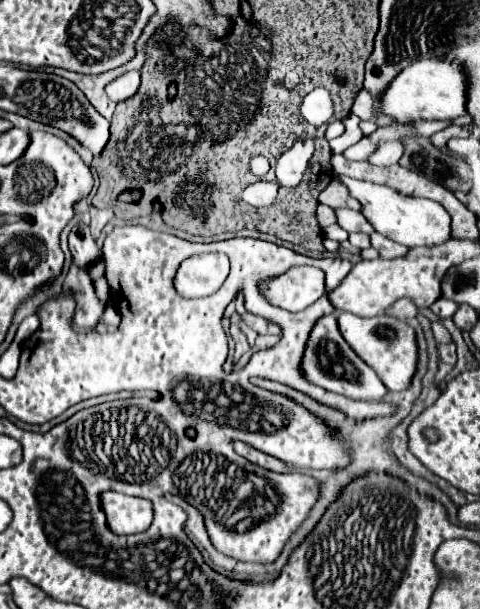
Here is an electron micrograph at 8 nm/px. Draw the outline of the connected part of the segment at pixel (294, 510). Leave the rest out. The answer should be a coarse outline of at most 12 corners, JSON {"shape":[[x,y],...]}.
{"shape":[[245,470],[274,482],[270,520],[238,534],[204,516],[212,546],[236,562],[272,564],[320,498],[308,474]]}

